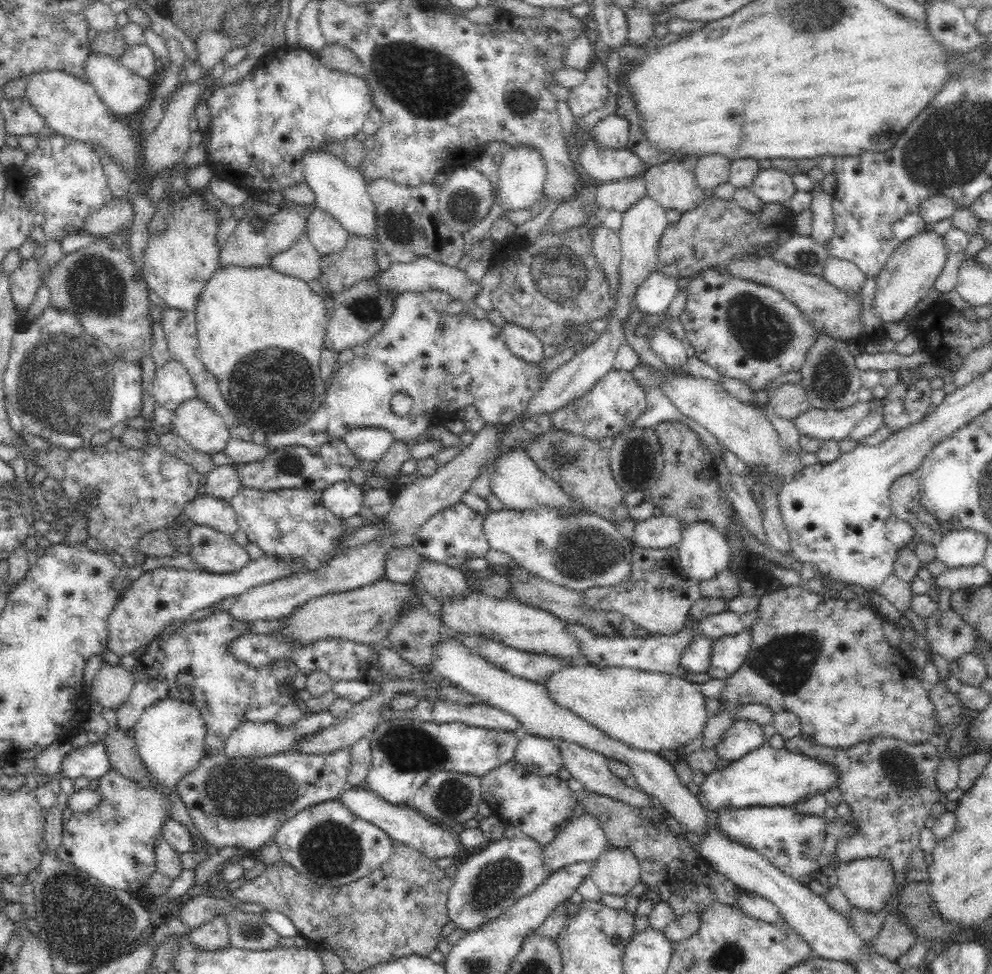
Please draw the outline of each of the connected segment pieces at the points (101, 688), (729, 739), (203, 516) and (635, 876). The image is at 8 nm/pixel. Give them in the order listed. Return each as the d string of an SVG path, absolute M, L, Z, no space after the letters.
M104 663L93 677L90 696L102 708L116 710L128 700L133 684L132 672L125 670L120 664L111 666Z
M738 720L713 748L719 758L735 761L766 742L763 728L756 722Z
M208 493L198 494L194 500L187 502L183 511L194 524L209 526L231 536L239 530L238 519L230 500L220 500Z
M613 847L593 862L590 878L603 895L625 896L640 881L639 866L630 850Z

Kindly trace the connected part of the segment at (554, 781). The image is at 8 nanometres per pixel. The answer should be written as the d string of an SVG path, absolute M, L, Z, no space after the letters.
M512 759L506 764L502 764L498 768L492 769L490 772L480 777L482 798L488 802L492 814L503 820L505 823L509 822L515 826L517 830L524 833L534 840L538 841L540 845L549 843L555 834L578 813L578 798L579 793L574 792L569 787L567 780L562 780L558 775L537 775L526 769L523 764L520 764Z

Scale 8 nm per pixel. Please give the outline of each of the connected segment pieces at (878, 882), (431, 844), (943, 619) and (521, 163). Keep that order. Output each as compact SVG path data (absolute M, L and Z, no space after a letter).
M866 858L840 863L834 870L837 874L837 886L842 889L852 907L864 912L876 914L883 910L894 888L894 871L892 864L885 858Z
M366 786L346 788L342 790L338 798L341 799L341 802L348 807L352 814L380 827L382 831L390 835L390 839L393 841L400 841L404 845L410 845L426 855L427 858L436 860L444 857L456 858L456 856L460 855L458 844L450 835L449 828L430 821L407 804L390 804Z
M951 609L934 612L932 617L924 619L924 624L930 655L938 654L950 662L976 650L976 629L964 622L962 617Z
M530 147L507 148L502 162L498 167L499 205L503 212L514 212L521 208L532 207L543 196L544 182L546 182L546 167L540 153Z

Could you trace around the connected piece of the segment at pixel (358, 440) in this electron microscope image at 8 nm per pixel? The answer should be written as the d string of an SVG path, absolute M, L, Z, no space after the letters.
M352 428L342 439L356 458L368 462L380 460L395 441L386 428Z

